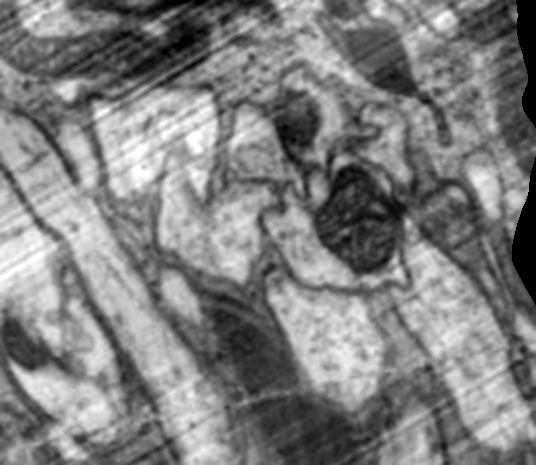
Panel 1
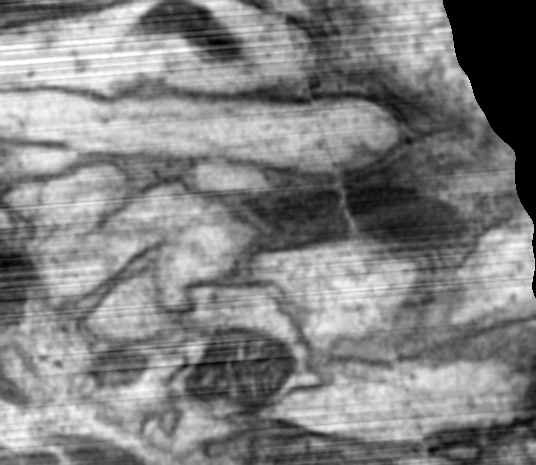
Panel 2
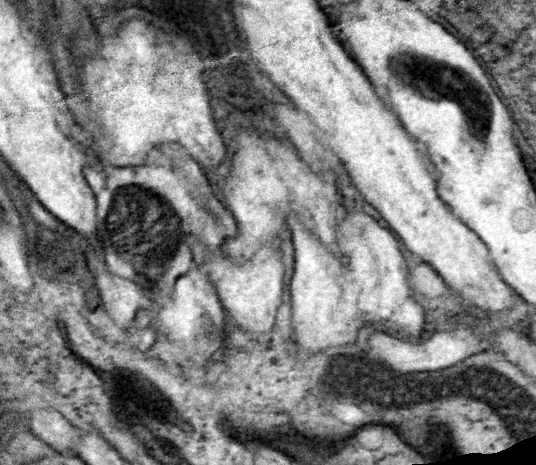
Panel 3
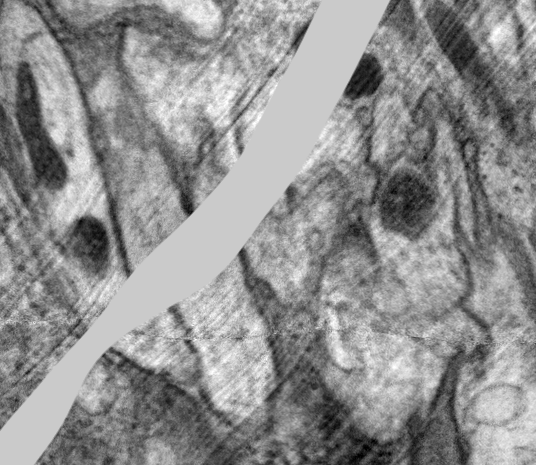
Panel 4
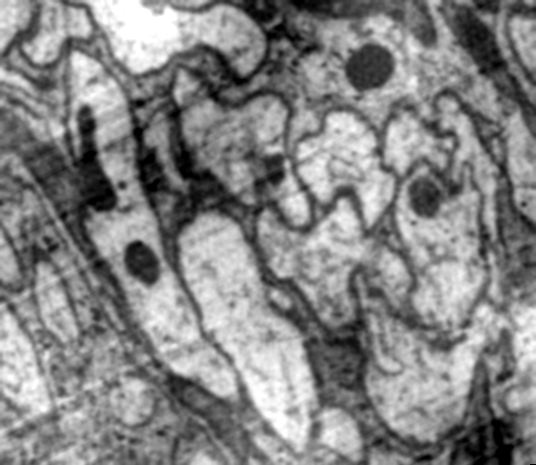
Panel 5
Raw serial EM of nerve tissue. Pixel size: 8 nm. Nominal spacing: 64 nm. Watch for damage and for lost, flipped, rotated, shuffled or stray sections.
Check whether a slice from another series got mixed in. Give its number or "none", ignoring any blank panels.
none

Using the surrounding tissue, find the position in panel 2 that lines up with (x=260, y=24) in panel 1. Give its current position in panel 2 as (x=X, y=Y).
(x=18, y=382)

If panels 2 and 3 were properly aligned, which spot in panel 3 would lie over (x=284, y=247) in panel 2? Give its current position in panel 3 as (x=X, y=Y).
(x=221, y=133)

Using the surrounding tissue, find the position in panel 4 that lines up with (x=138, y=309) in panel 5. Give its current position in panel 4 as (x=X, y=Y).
(x=86, y=282)

